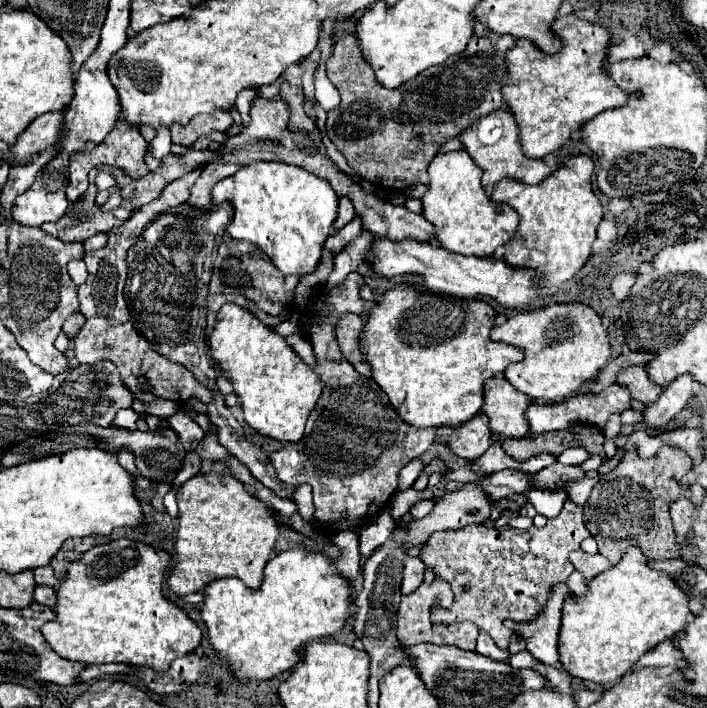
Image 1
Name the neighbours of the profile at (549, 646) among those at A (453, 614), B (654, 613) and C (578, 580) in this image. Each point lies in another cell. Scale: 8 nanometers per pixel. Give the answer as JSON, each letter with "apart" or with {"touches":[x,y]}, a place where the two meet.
{"A":{"touches":[545,604]},"B":{"touches":[559,631]},"C":{"touches":[569,589]}}

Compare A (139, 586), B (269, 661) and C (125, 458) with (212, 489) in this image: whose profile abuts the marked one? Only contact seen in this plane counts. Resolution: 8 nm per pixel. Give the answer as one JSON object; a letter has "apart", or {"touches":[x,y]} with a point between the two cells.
{"A":{"touches":[172,567]},"B":{"touches":[241,580]},"C":"apart"}

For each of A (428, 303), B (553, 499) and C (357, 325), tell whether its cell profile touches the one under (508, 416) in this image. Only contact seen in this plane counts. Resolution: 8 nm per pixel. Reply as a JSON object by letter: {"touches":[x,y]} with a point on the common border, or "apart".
{"A":{"touches":[483,389]},"B":"apart","C":"apart"}

